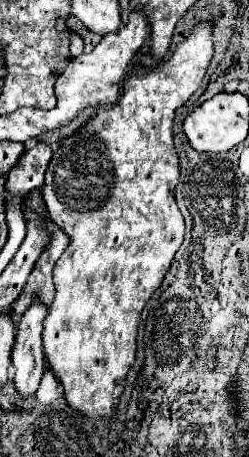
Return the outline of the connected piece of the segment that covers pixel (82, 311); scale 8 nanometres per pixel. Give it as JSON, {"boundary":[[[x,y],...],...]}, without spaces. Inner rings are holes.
{"boundary":[[[199,22],[193,28],[191,36],[187,36],[187,40],[177,46],[177,50],[173,52],[173,56],[169,60],[161,62],[155,68],[145,68],[139,74],[131,74],[123,84],[123,96],[119,96],[117,104],[97,108],[95,116],[91,116],[91,120],[87,120],[83,128],[79,128],[73,136],[61,140],[61,146],[53,152],[49,168],[45,172],[45,184],[41,188],[41,196],[43,196],[43,202],[47,206],[49,218],[67,234],[69,244],[67,244],[65,252],[61,254],[61,258],[57,260],[55,270],[53,270],[55,298],[53,298],[53,304],[47,310],[47,316],[45,316],[43,348],[45,348],[45,358],[47,358],[49,366],[53,368],[53,372],[57,374],[57,378],[63,384],[65,398],[67,398],[69,406],[81,410],[89,418],[113,416],[113,406],[117,404],[119,394],[123,392],[125,376],[127,376],[127,372],[129,372],[129,368],[131,368],[131,364],[135,360],[135,338],[137,338],[139,314],[141,314],[143,306],[147,304],[147,300],[151,298],[151,294],[163,282],[163,276],[167,274],[167,270],[169,270],[169,266],[173,262],[173,256],[175,256],[177,248],[183,242],[185,222],[183,222],[183,216],[179,212],[175,199],[175,186],[179,182],[179,158],[177,158],[177,152],[175,152],[175,146],[173,146],[173,116],[175,116],[175,110],[181,108],[191,98],[191,94],[201,86],[201,80],[205,76],[205,70],[207,70],[211,58],[213,58],[213,22]]]}

